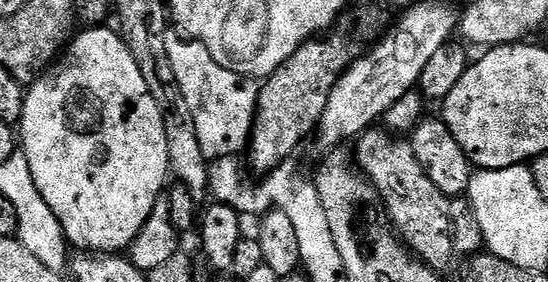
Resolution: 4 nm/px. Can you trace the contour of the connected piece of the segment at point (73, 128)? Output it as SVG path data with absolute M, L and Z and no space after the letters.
M89 27L81 32L70 40L60 60L50 65L36 81L28 86L19 126L19 145L27 163L30 164L35 187L39 189L44 202L55 213L58 223L62 225L68 244L77 251L98 255L117 255L130 248L133 240L139 235L139 231L143 229L143 225L147 223L156 200L166 192L165 180L170 180L171 177L167 159L167 131L163 127L163 115L159 111L159 103L155 103L151 91L147 91L143 71L139 71L139 63L135 63L135 55L131 55L131 51L125 46L120 32L113 30L112 33L109 27Z

